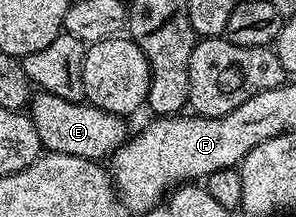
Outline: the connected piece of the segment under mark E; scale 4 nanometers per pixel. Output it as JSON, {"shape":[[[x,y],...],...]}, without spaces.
{"shape":[[[43,91],[33,92],[30,116],[40,144],[47,152],[78,155],[94,162],[111,158],[116,148],[130,136],[129,122],[116,113],[107,113],[84,101],[67,101]]]}

